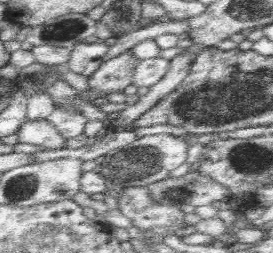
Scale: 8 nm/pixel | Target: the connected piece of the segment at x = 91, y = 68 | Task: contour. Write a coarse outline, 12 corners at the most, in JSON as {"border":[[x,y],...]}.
{"border":[[81,41],[67,66],[91,77],[102,64],[110,41]]}

